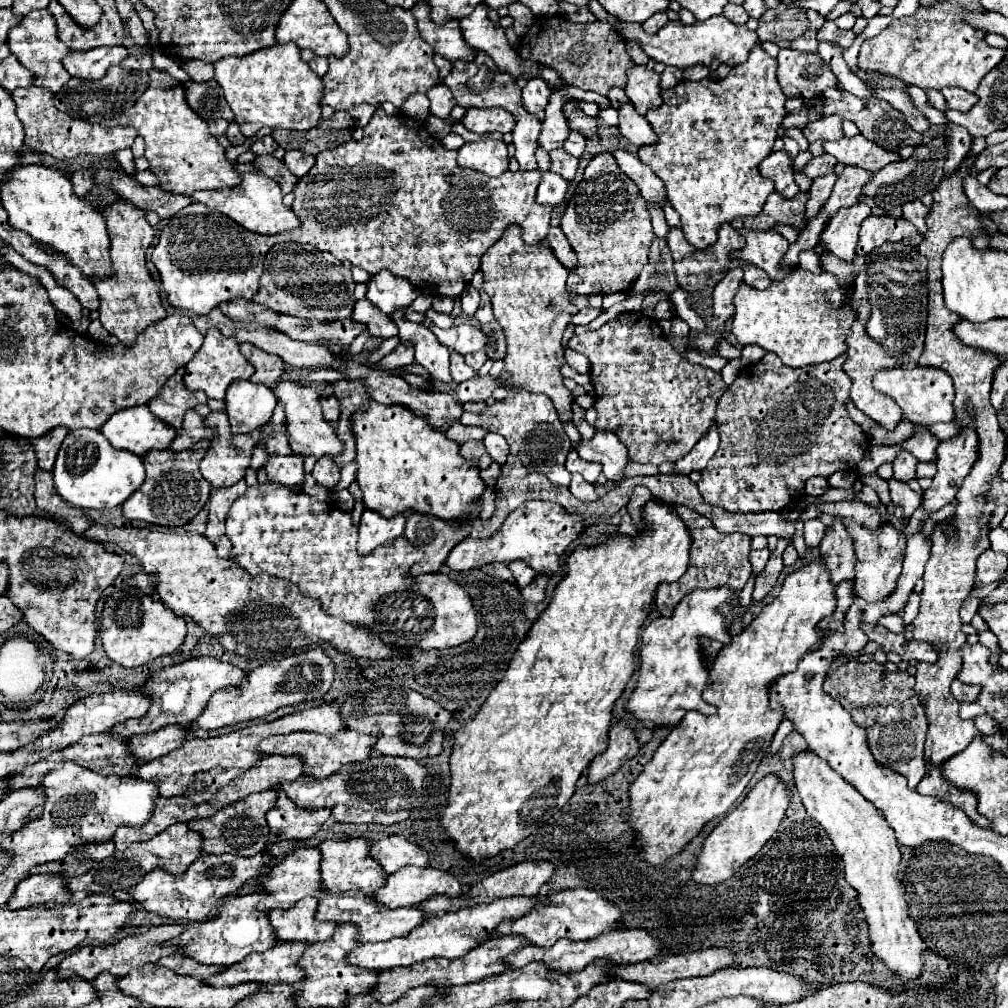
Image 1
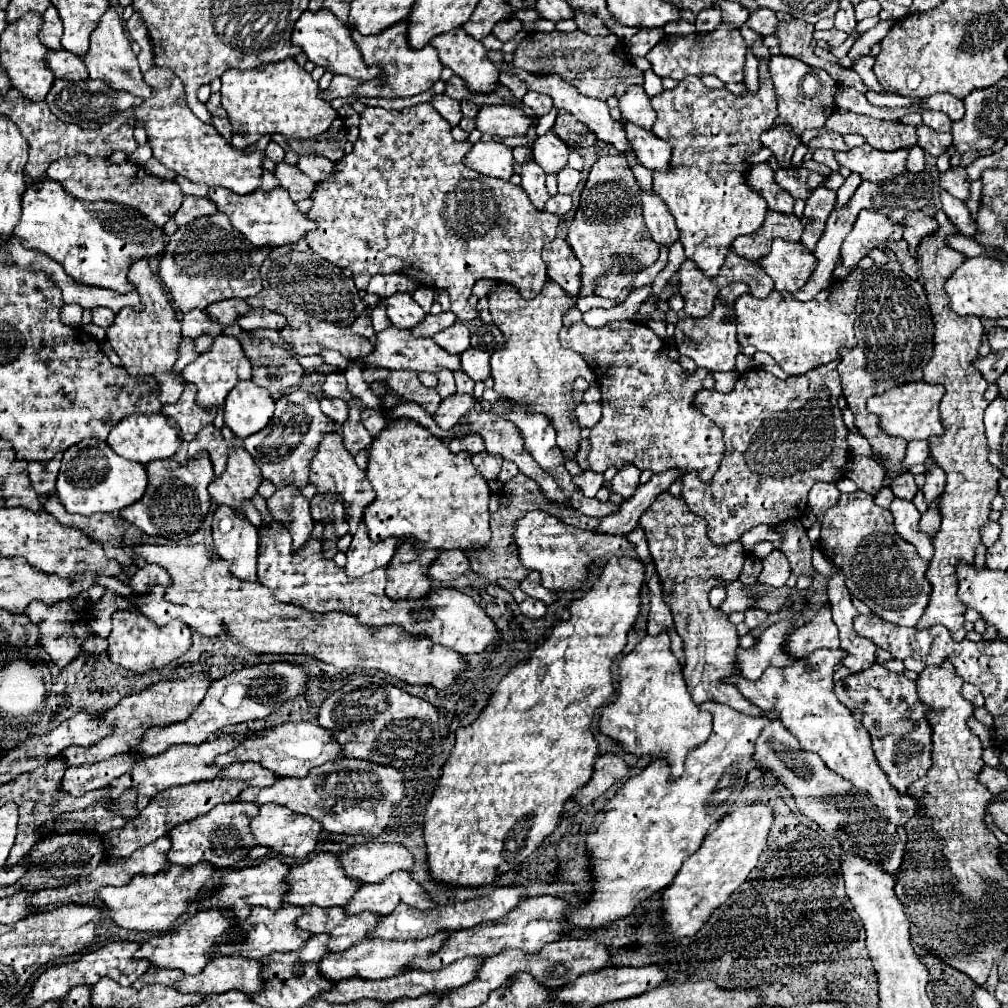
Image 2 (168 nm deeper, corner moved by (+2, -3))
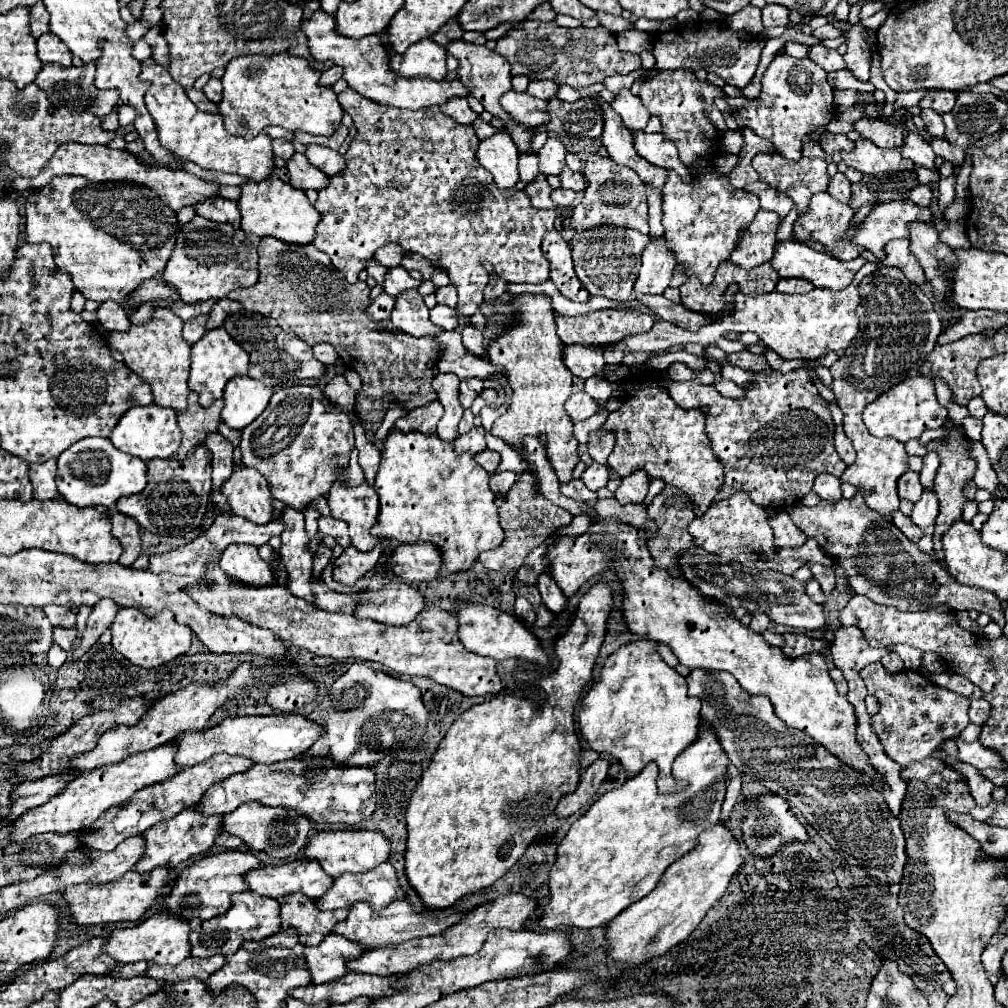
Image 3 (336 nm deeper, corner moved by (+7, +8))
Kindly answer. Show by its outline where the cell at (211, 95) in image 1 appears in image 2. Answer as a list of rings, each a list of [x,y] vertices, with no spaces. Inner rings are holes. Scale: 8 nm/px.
[[[211,93],[209,101],[205,103],[207,111],[213,115],[213,117],[227,117],[227,111],[221,107],[221,95],[219,93]]]

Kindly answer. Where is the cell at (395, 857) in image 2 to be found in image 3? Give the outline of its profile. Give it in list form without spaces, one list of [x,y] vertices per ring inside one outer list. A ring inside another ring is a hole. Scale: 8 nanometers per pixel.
[[[340,830],[340,832],[316,832],[308,838],[306,850],[302,854],[304,860],[316,860],[324,868],[324,872],[332,878],[344,872],[364,872],[372,870],[378,864],[388,860],[390,842],[380,832],[366,832],[366,830]]]

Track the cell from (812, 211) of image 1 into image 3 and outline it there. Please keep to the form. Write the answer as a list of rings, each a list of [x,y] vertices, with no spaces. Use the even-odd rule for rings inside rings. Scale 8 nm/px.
[[[818,192],[812,196],[810,210],[794,222],[794,236],[818,240],[838,260],[854,260],[854,258],[862,256],[862,252],[864,252],[862,246],[856,246],[850,242],[852,234],[856,234],[856,226],[860,226],[860,222],[854,222],[854,216],[856,216],[856,212],[848,204],[836,202],[828,192]]]

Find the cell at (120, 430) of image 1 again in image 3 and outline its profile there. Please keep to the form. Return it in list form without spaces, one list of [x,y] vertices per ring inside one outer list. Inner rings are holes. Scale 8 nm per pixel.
[[[156,404],[150,406],[136,406],[132,410],[128,410],[118,426],[112,430],[112,444],[122,450],[128,452],[144,462],[150,462],[154,458],[174,458],[180,446],[180,426],[176,422],[176,412],[172,408],[160,408]]]

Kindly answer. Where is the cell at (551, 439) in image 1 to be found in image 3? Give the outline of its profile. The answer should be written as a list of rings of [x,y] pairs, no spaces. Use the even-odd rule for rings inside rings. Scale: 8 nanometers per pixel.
[[[572,480],[572,482],[568,482],[568,484],[562,484],[560,490],[562,490],[564,496],[574,498],[574,500],[584,500],[584,502],[588,502],[588,500],[594,500],[594,498],[596,498],[596,494],[590,492],[580,480]]]

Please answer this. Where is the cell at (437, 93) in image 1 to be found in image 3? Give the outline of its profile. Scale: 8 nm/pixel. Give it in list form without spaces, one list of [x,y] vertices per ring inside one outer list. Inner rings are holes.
[[[452,98],[452,100],[444,102],[440,106],[440,110],[444,114],[448,114],[450,118],[454,118],[456,122],[460,122],[460,124],[472,124],[478,118],[476,112],[468,106],[468,100],[466,98]]]

